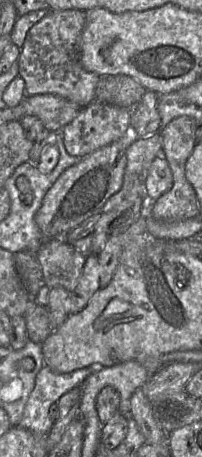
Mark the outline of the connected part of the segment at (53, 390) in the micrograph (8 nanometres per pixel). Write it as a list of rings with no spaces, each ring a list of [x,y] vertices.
[[[44,365],[35,377],[35,386],[26,402],[22,419],[17,427],[31,431],[35,435],[45,436],[48,427],[49,408],[57,403],[61,396],[79,387],[99,367],[85,367],[70,373],[57,373]]]

